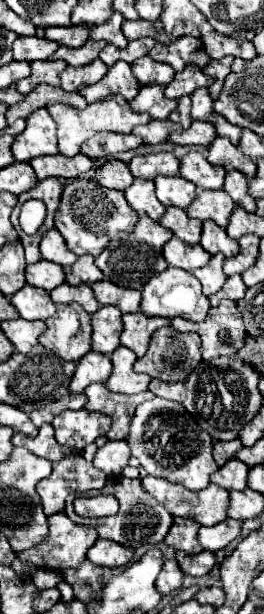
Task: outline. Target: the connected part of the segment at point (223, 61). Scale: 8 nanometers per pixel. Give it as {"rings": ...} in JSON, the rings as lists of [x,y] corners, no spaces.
{"rings":[[[226,56],[226,58],[220,58],[220,60],[210,60],[210,64],[206,64],[202,70],[204,74],[208,74],[210,78],[214,78],[214,84],[208,88],[210,90],[210,96],[216,100],[220,90],[222,90],[222,84],[224,84],[224,78],[230,74],[230,66],[232,66],[232,56]]]}

